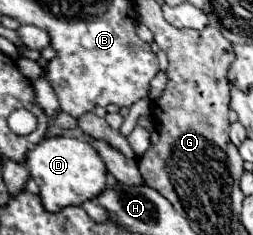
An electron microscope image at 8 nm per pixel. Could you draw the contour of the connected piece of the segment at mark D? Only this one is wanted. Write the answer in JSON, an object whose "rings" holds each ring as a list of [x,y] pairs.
{"rings":[[[44,137],[28,151],[26,169],[40,187],[40,199],[46,211],[58,211],[62,205],[82,205],[106,189],[106,165],[102,165],[102,159],[88,141],[76,137]]]}

